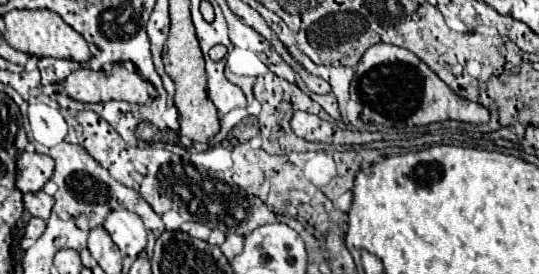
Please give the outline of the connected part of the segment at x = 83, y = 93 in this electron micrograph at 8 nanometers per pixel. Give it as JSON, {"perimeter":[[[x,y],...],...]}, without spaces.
{"perimeter":[[[116,63],[111,72],[95,72],[91,68],[79,68],[65,78],[63,90],[67,96],[79,102],[107,102],[125,100],[133,104],[147,104],[147,80],[136,69],[130,71]]]}

